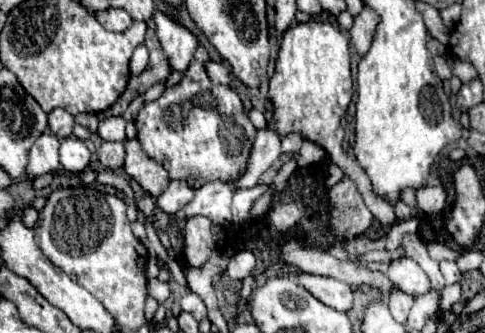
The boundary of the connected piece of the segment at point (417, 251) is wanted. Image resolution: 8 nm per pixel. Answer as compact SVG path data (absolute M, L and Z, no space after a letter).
M407 234L403 238L403 248L407 252L409 258L413 258L429 276L431 280L431 286L437 288L437 290L443 290L445 282L443 282L443 276L441 276L441 270L439 270L439 264L435 264L429 254L427 254L427 246L421 244L421 240L417 238L417 234Z

